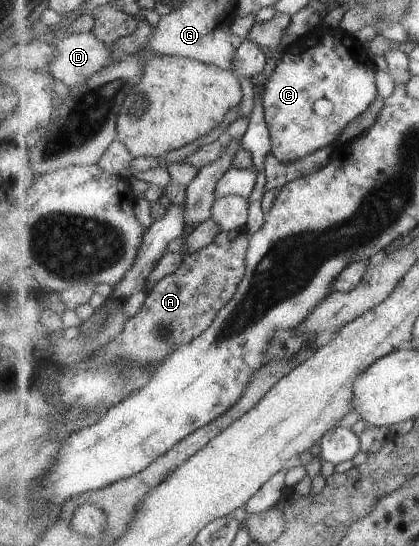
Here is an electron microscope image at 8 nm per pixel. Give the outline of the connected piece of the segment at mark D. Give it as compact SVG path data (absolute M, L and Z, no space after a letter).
M93 32L66 35L57 41L57 57L48 70L55 80L77 87L113 63L111 48Z

